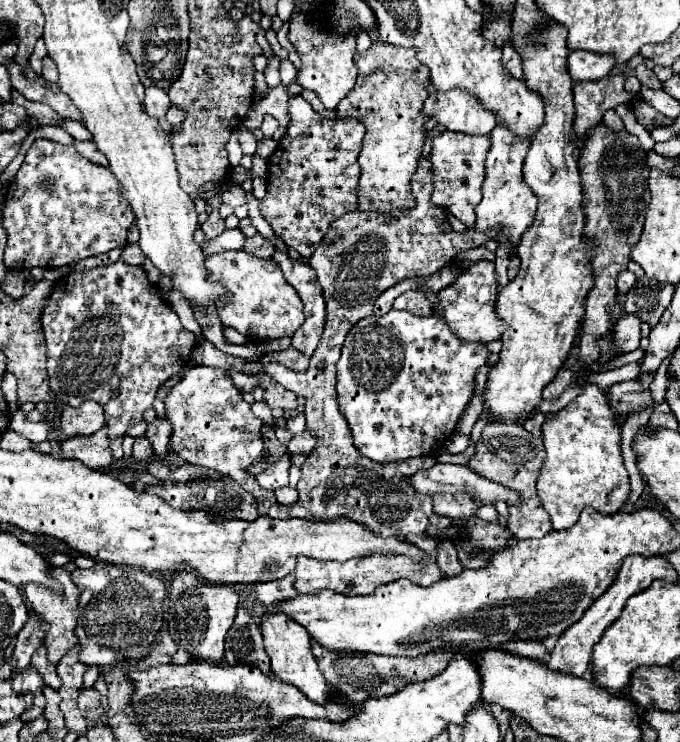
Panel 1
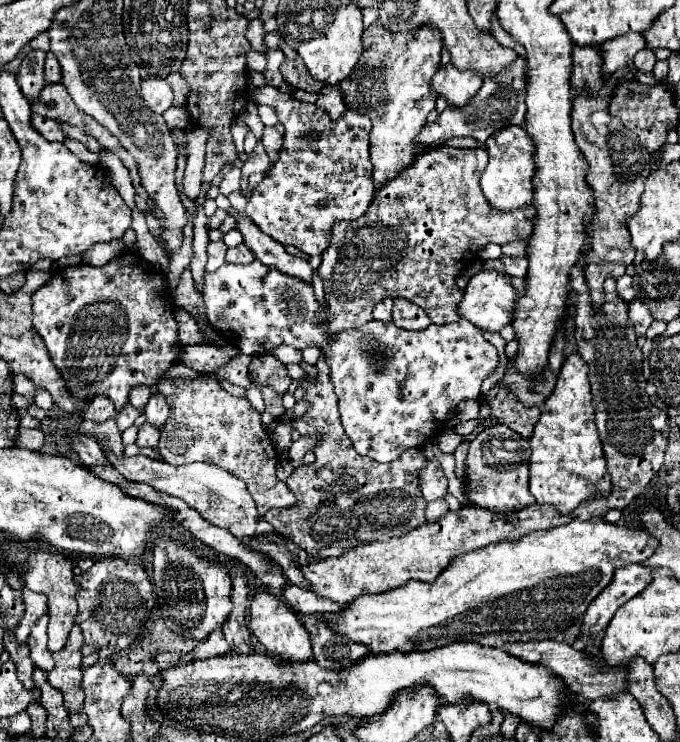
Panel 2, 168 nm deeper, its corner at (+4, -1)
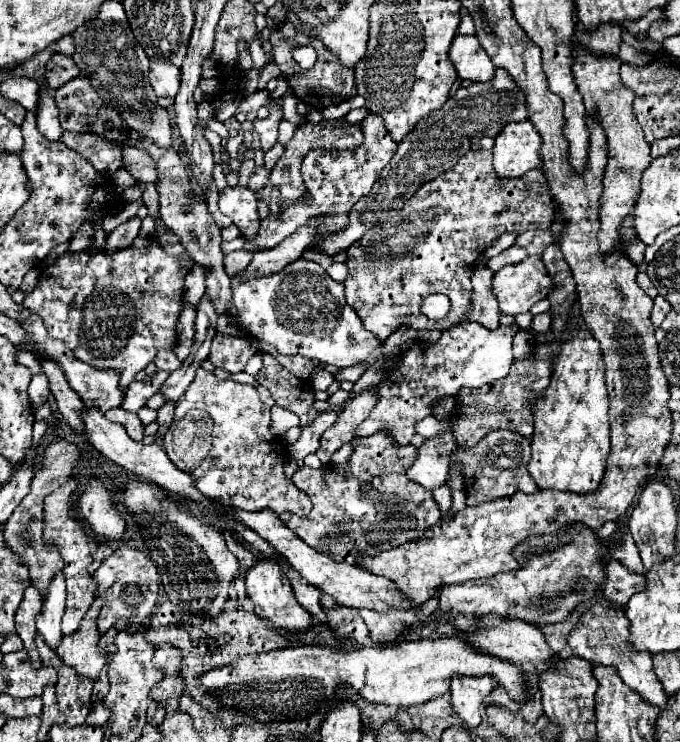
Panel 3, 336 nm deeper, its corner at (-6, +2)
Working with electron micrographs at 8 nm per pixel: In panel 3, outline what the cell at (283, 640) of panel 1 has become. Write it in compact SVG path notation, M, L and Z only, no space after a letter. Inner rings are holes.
M260 560L258 564L254 564L246 572L246 592L254 604L254 612L262 620L268 620L270 624L274 624L276 628L282 628L284 632L288 632L292 636L300 636L300 634L308 632L308 628L312 628L312 616L298 604L288 578L282 574L282 570L278 568L276 562Z

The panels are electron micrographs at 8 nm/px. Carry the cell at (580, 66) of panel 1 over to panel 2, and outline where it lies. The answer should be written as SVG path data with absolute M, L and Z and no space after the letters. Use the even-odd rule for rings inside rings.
M626 33L624 37L616 37L612 41L606 41L602 49L602 75L612 75L614 71L628 67L638 51L646 47L646 39L642 33Z

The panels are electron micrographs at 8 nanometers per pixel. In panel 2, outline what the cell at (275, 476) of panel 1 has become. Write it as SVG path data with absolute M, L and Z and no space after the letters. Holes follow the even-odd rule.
M300 437L298 441L292 443L290 447L290 453L288 453L288 459L302 459L306 453L310 453L318 443L318 437Z

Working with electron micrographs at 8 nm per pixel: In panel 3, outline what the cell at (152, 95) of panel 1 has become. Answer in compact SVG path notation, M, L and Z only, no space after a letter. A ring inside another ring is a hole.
M156 60L150 64L150 84L156 92L156 96L168 96L174 98L180 90L182 72L170 62Z

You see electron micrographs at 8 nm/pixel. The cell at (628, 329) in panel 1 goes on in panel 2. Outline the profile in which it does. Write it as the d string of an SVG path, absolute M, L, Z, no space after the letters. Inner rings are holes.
M636 299L636 301L630 303L630 319L634 323L634 329L636 329L638 337L642 337L646 333L646 329L650 327L650 323L654 321L652 315L650 315L650 311L648 311L648 307L640 299Z

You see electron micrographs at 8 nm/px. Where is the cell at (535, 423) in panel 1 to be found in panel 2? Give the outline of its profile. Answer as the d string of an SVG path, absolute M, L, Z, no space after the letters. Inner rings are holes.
M492 387L480 401L490 405L490 417L500 419L502 425L514 429L524 439L532 435L540 415L538 407L524 407L508 389L502 387Z

